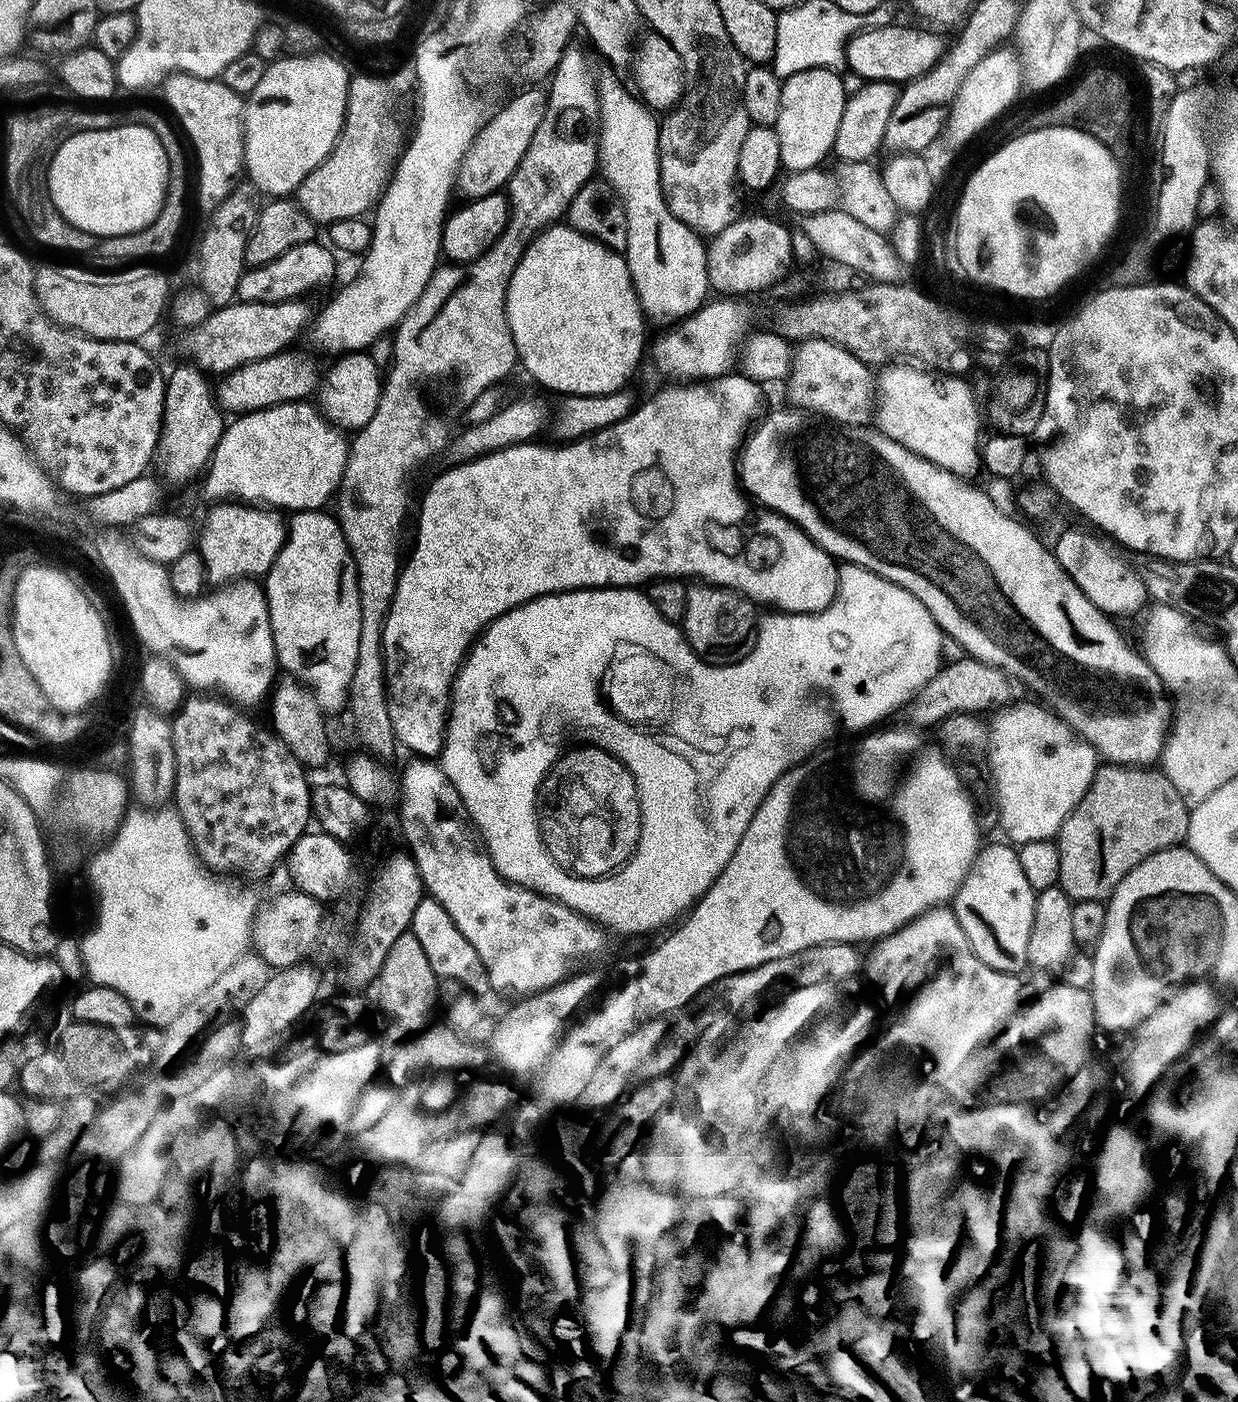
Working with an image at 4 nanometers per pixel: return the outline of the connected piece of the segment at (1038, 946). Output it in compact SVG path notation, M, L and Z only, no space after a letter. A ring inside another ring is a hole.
M1058 886L1036 893L1033 926L1030 927L1028 964L1045 972L1053 981L1091 989L1094 982L1094 962L1091 955L1080 948L1078 942L1074 942L1074 930L1070 923L1073 903Z

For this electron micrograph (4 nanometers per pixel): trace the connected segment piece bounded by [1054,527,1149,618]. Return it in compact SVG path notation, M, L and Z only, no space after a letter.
M1068 528L1054 543L1056 561L1062 570L1070 574L1074 586L1078 586L1078 590L1082 590L1082 594L1086 594L1086 598L1098 606L1098 610L1107 612L1113 618L1128 616L1140 607L1143 609L1149 603L1148 591L1146 586L1142 586L1142 578L1138 578L1131 559L1103 535L1084 528Z

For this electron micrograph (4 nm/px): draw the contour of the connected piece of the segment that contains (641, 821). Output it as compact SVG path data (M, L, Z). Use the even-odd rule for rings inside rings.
M841 563L838 571L840 581L830 607L823 608L820 612L776 610L768 614L772 616L761 615L754 633L752 652L734 664L714 664L703 660L688 645L681 625L662 618L662 614L658 614L658 606L654 606L648 595L636 588L585 588L579 592L553 592L550 596L540 596L536 600L519 604L514 610L502 614L493 624L489 624L477 635L476 643L468 651L456 674L456 681L452 683L448 731L444 734L444 751L440 753L438 763L448 775L449 785L459 796L461 805L487 848L488 856L494 862L498 874L505 876L512 884L532 888L551 900L562 902L570 910L580 916L587 916L589 920L596 921L613 933L625 932L628 936L636 936L639 932L652 932L663 924L671 925L679 921L718 879L726 862L730 862L742 834L746 834L746 826L750 826L758 806L766 798L774 782L778 782L781 774L796 764L801 764L817 750L823 749L820 747L827 740L834 739L839 732L856 731L856 734L860 734L879 725L883 716L898 711L911 696L913 699L919 694L922 686L926 686L926 682L930 682L930 678L934 678L934 674L942 667L940 655L944 652L944 644L946 645L945 637L934 622L930 610L926 610L926 606L922 606L922 602L918 602L914 594L857 564ZM577 742L592 745L588 746L588 756L600 756L600 760L604 760L604 751L609 752L628 767L628 772L620 772L620 776L616 776L620 784L616 784L616 780L608 784L608 788L612 788L608 804L616 808L616 820L608 820L608 832L604 832L604 824L580 824L580 828L572 828L572 832L560 832L564 824L552 824L552 832L548 832L548 837L544 840L540 833L538 815L538 797L544 779L544 767L548 760L552 760L552 756L557 756ZM548 848L556 848L553 856L549 854ZM619 864L624 864L624 868L612 872Z

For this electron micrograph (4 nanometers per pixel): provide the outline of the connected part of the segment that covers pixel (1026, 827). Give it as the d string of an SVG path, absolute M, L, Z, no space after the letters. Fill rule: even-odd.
M1013 702L1007 706L1001 707L1000 712L993 720L990 720L990 727L988 729L988 754L987 762L990 769L990 784L994 789L994 796L996 792L996 808L1000 811L1000 824L1004 827L1004 832L1009 841L1013 845L1019 846L1026 842L1038 842L1039 840L1051 840L1059 832L1062 822L1074 810L1074 806L1078 806L1078 802L1086 794L1086 790L1090 786L1090 782L1094 778L1098 767L1098 757L1096 751L1088 745L1080 736L1076 735L1076 731L1066 723L1065 720L1060 719L1055 712L1049 710L1043 703L1038 704L1024 704L1025 702Z

